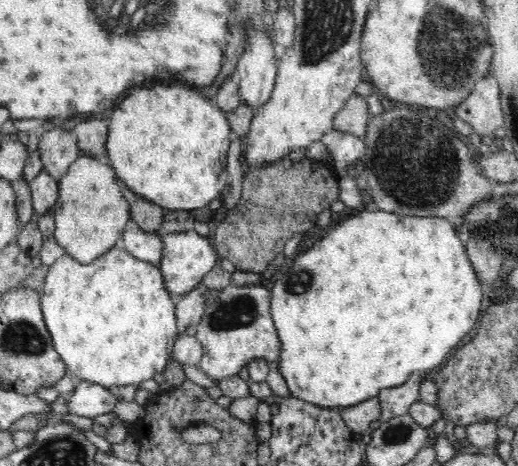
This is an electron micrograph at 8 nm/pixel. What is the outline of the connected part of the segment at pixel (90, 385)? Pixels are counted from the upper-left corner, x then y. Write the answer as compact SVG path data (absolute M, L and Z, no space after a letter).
M81 381L68 396L68 412L75 416L95 418L114 410L117 397L107 388L91 381Z

